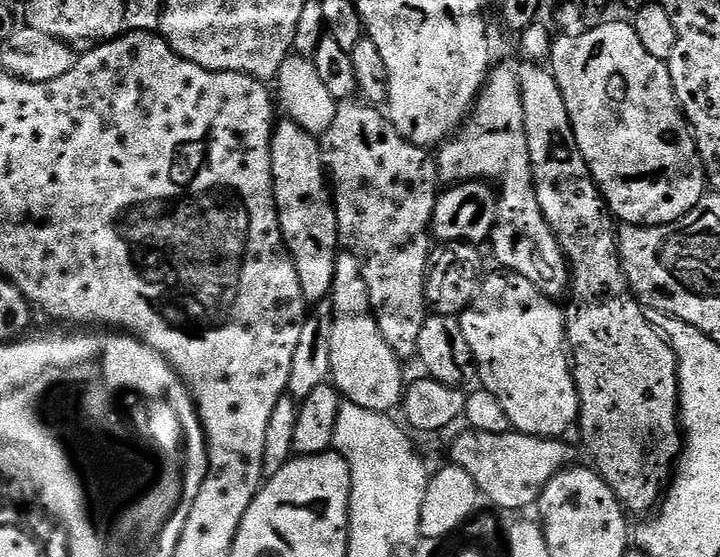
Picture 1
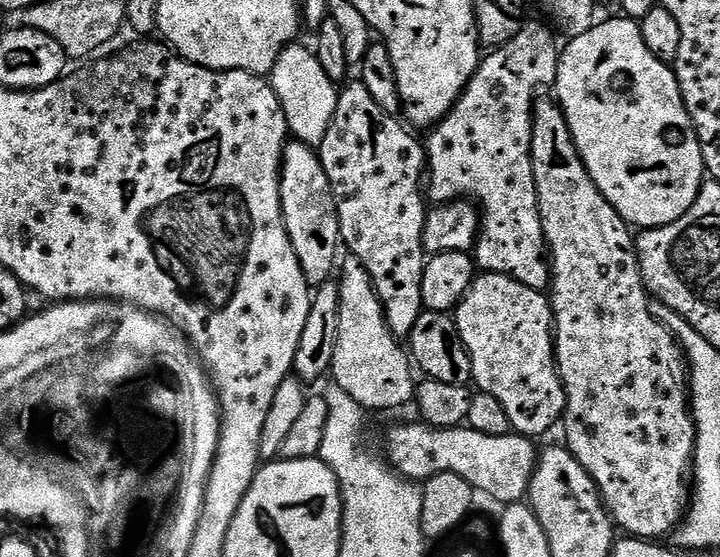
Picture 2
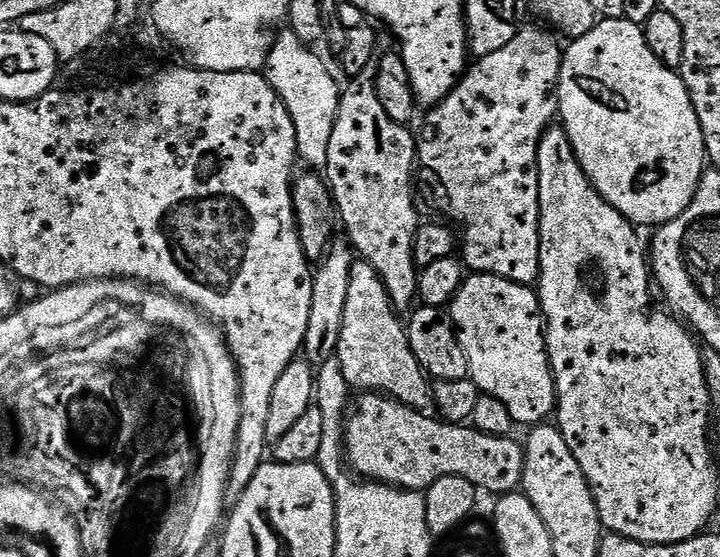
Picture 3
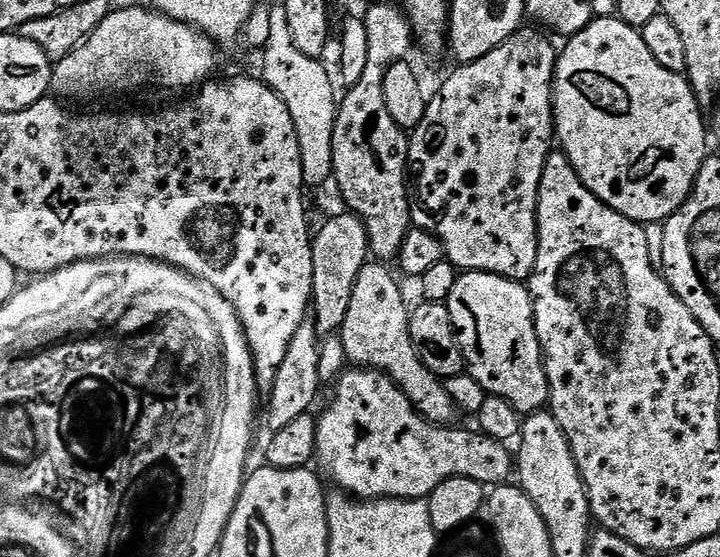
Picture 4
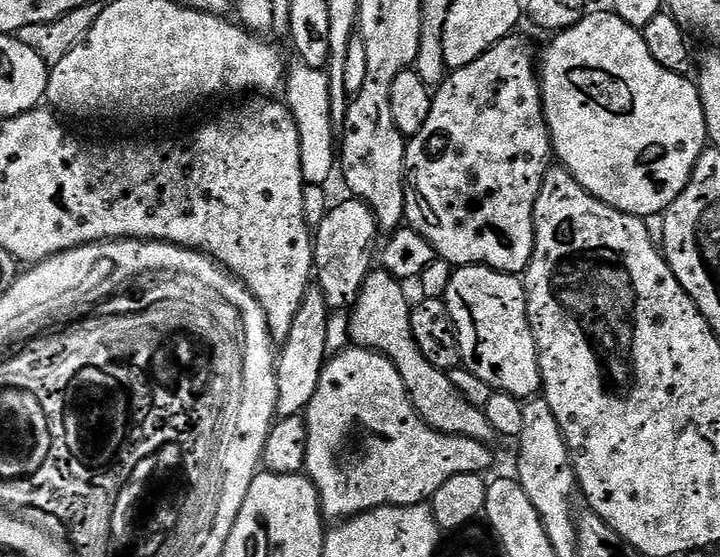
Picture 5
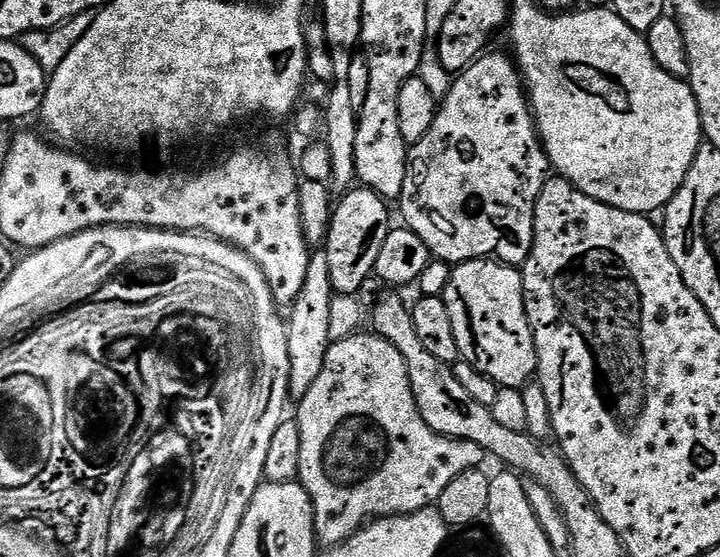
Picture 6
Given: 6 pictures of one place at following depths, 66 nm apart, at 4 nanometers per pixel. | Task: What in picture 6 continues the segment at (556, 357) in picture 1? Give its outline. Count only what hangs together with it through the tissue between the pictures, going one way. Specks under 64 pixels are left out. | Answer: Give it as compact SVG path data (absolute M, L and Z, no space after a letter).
M495 258L471 260L457 264L443 295L446 310L450 310L450 322L454 325L454 339L458 341L460 359L465 360L474 370L486 374L501 388L519 388L537 375L536 343L524 305L524 274L519 267L502 264Z

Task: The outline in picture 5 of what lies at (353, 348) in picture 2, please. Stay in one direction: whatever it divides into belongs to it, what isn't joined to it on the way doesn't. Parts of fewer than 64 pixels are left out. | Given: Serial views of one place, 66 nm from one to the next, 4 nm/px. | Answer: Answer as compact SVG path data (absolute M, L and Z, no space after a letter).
M383 266L377 267L368 275L358 302L350 312L348 335L351 343L358 348L381 352L383 356L390 358L390 362L394 362L394 366L402 374L402 382L416 413L434 430L444 432L447 436L465 436L491 445L497 435L490 426L484 409L466 402L462 390L458 390L458 386L450 382L448 373L433 366L422 355L422 350L418 350L418 342L414 342L414 330L410 326L412 304L404 293L404 288L405 285Z

